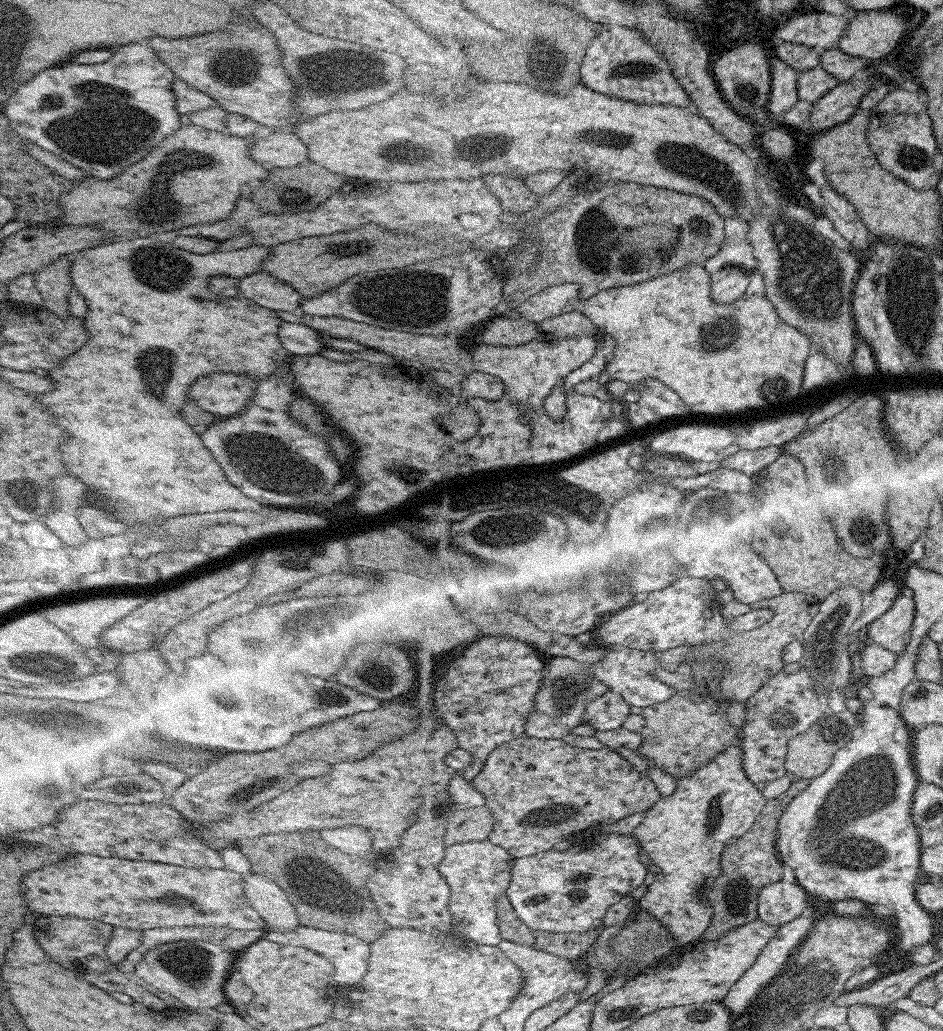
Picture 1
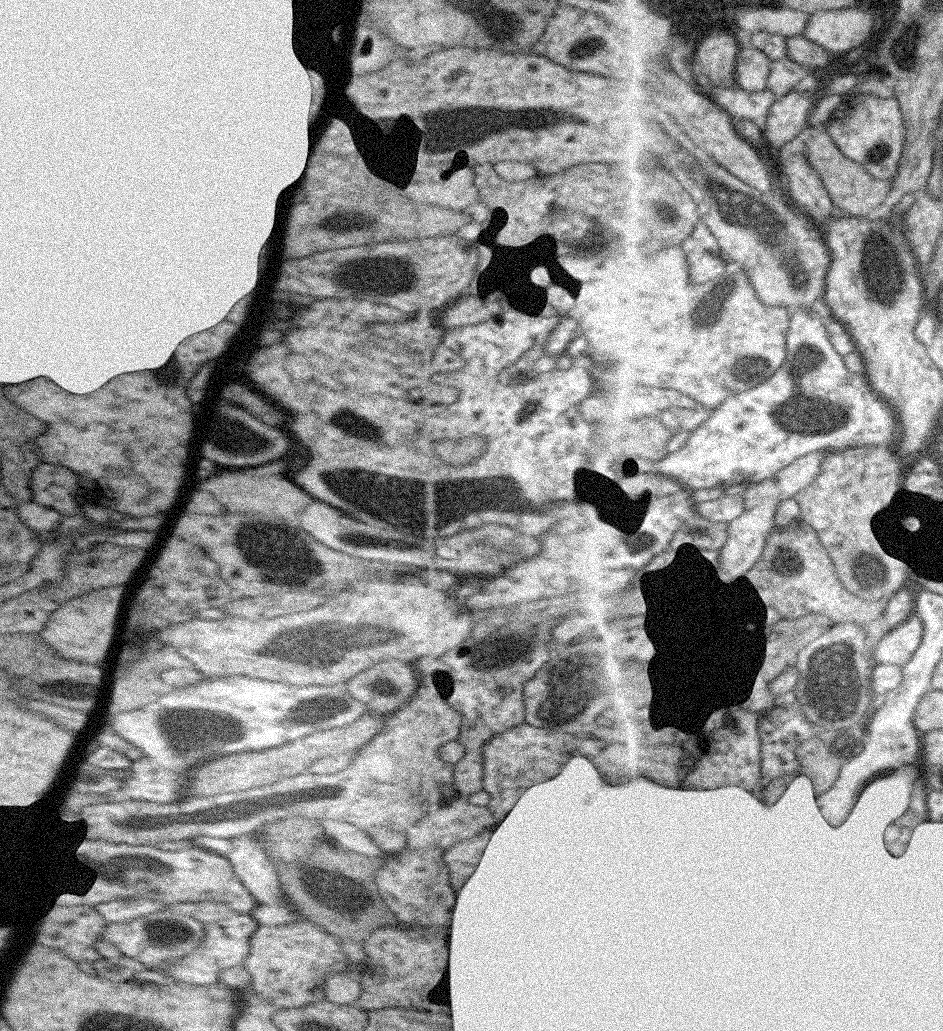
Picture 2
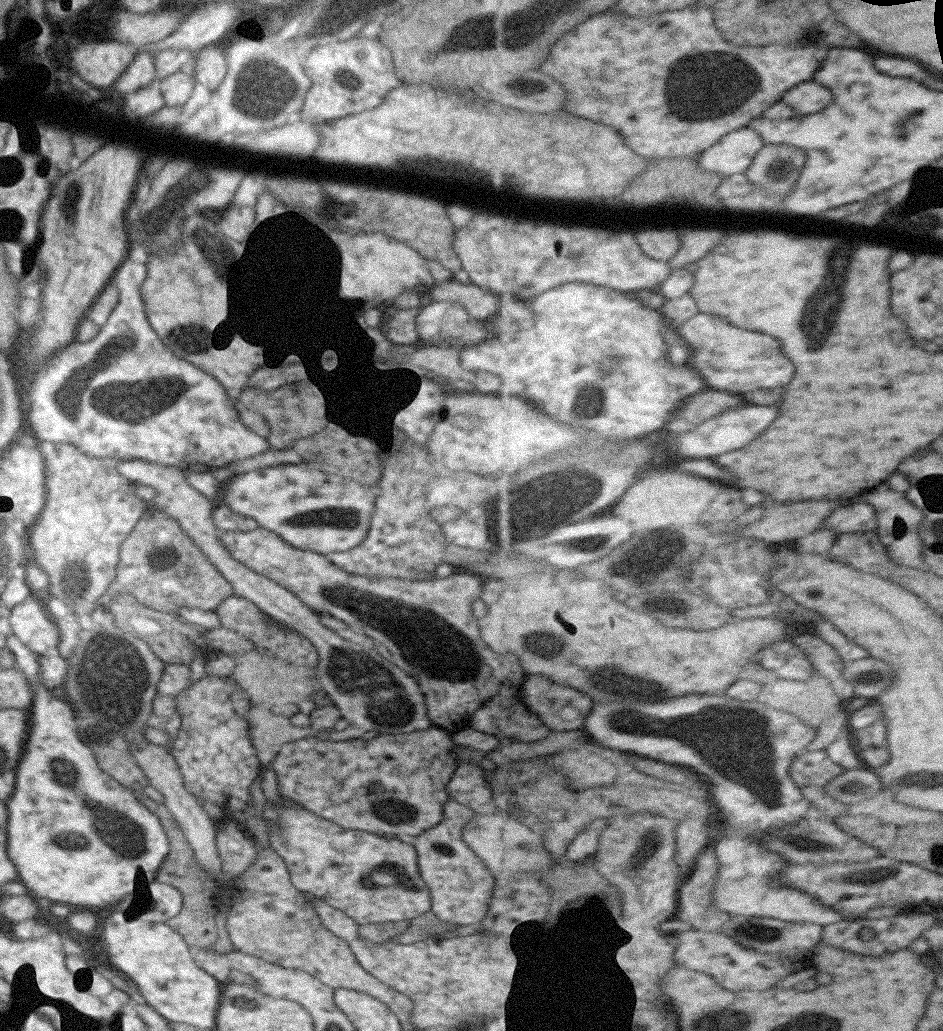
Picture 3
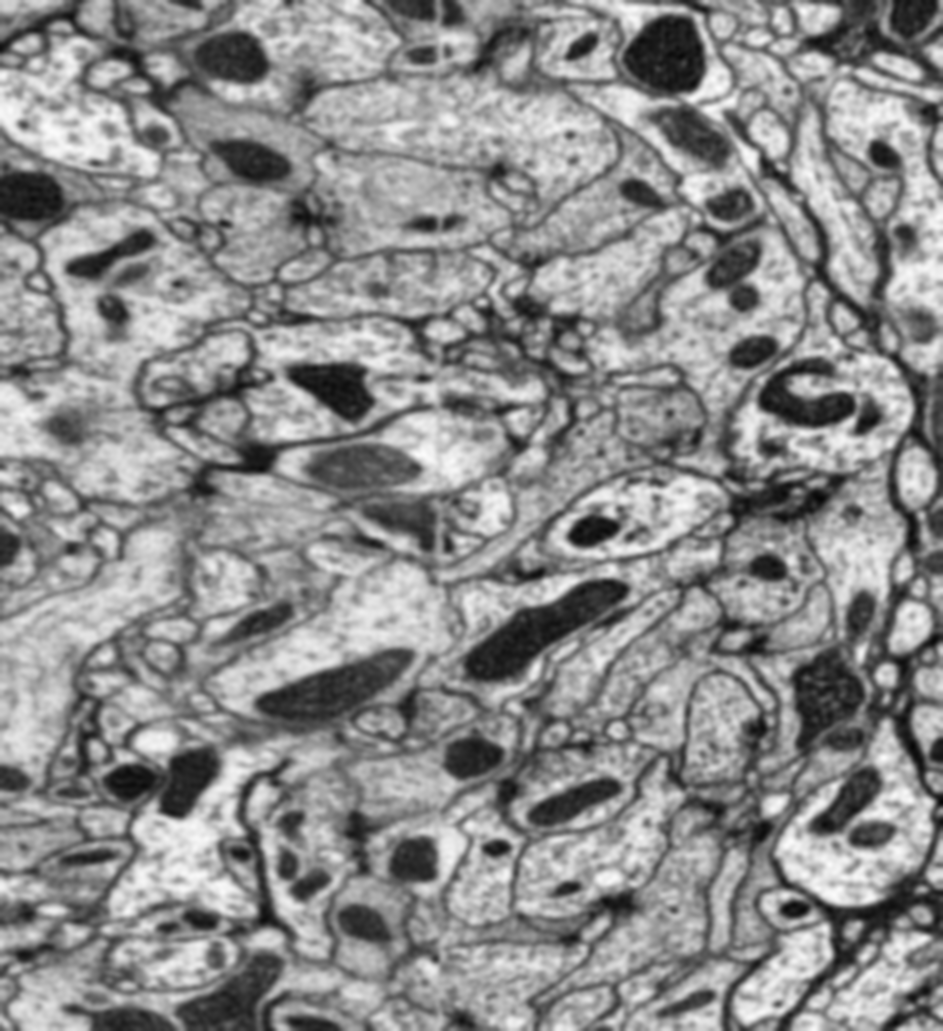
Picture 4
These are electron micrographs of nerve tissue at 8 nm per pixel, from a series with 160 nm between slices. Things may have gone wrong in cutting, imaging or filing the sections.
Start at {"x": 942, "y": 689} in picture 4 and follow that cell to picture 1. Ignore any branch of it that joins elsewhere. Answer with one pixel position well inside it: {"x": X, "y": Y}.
{"x": 922, "y": 703}

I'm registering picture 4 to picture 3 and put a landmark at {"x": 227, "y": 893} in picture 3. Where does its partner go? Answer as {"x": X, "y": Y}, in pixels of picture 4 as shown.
{"x": 716, "y": 897}

